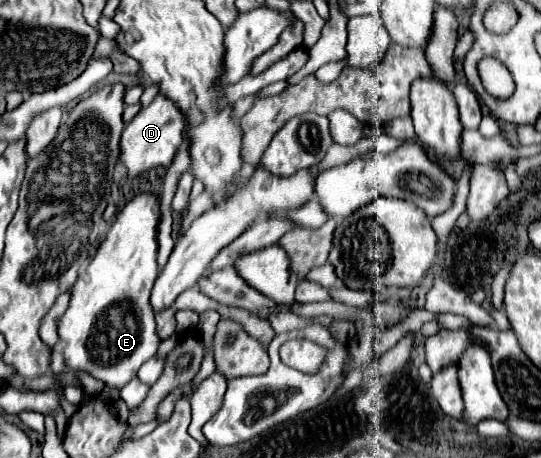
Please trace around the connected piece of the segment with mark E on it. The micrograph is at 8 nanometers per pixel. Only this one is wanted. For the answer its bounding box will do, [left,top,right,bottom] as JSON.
[58,193,162,387]

